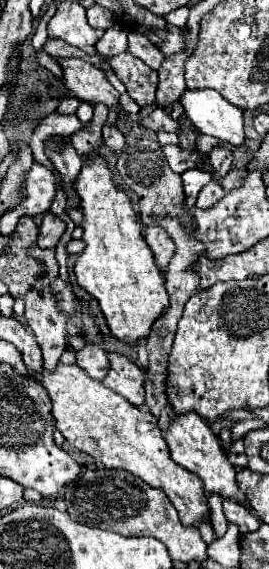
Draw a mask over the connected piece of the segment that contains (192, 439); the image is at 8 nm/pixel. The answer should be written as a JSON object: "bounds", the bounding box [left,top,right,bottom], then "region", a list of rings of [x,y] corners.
{"bounds":[163,412,245,504],"region":[[[193,412],[175,414],[171,418],[167,430],[163,432],[163,438],[165,438],[167,446],[169,446],[173,462],[177,462],[185,470],[197,474],[203,480],[207,492],[217,492],[217,494],[221,494],[221,498],[245,504],[245,496],[237,488],[237,482],[235,482],[235,468],[227,460],[225,452],[219,446],[219,438],[211,432],[205,418],[201,418],[199,414],[193,414]]]}

